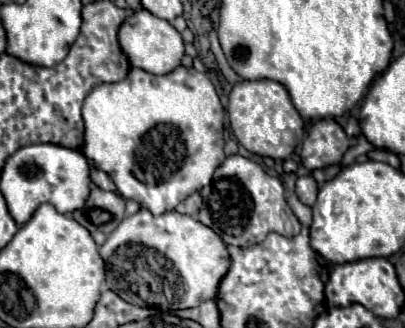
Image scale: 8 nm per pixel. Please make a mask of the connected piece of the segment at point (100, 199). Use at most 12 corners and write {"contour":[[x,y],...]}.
{"contour":[[92,185],[82,215],[110,235],[124,219],[124,199]]}

